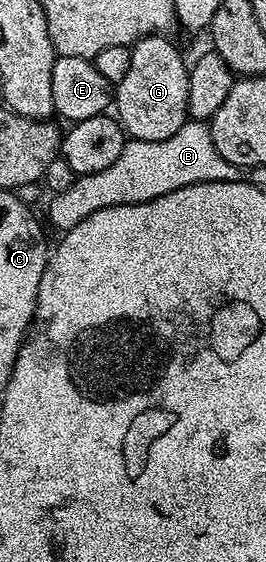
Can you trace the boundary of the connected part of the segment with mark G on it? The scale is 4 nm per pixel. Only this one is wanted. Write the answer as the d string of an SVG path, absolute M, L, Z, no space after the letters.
M166 34L141 36L134 41L130 48L130 61L128 62L128 74L116 86L116 119L125 130L131 140L143 140L144 142L164 142L164 138L172 138L180 126L184 126L189 117L188 110L188 78L190 69L188 60L178 53L176 45L170 41Z

